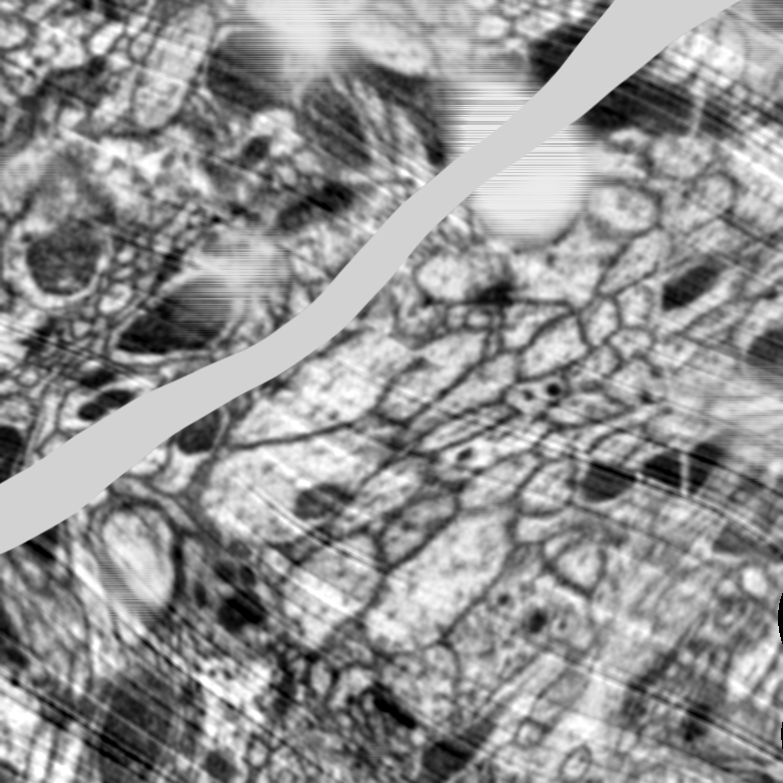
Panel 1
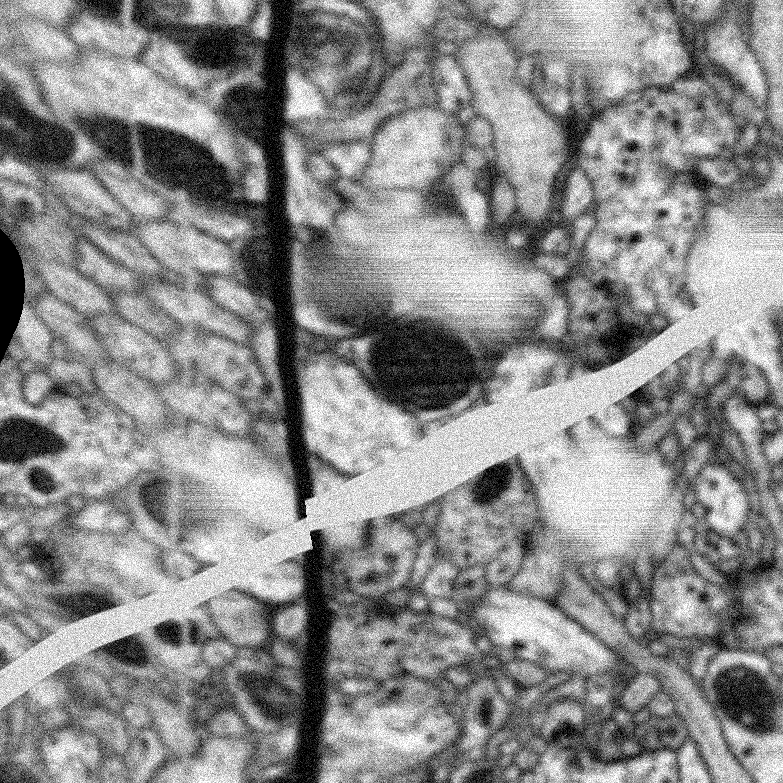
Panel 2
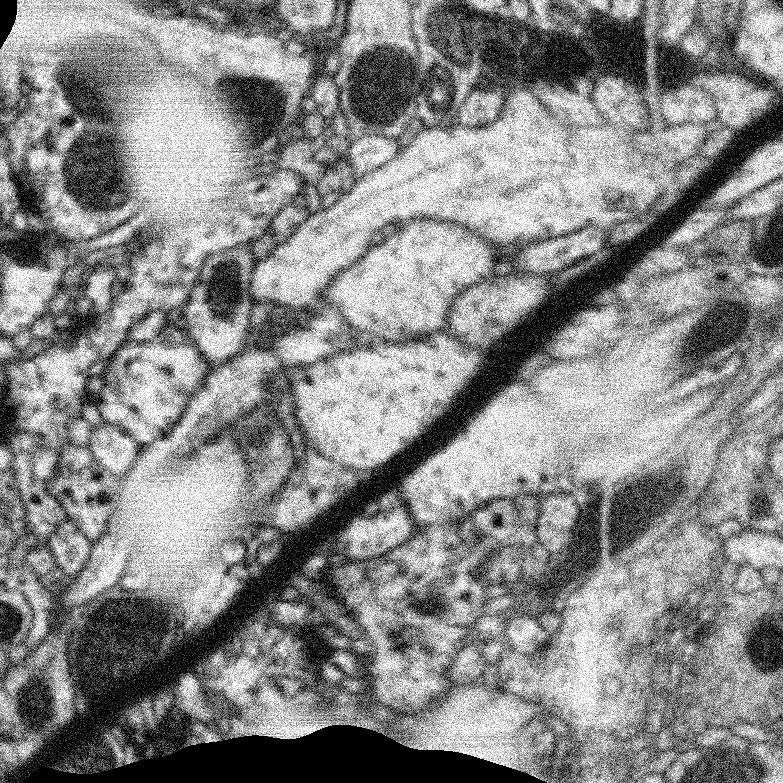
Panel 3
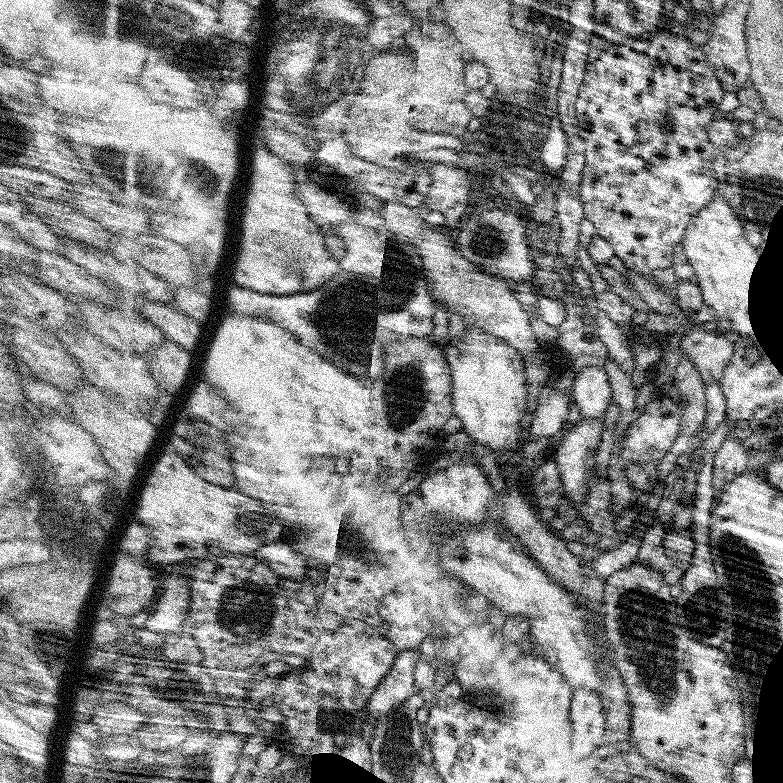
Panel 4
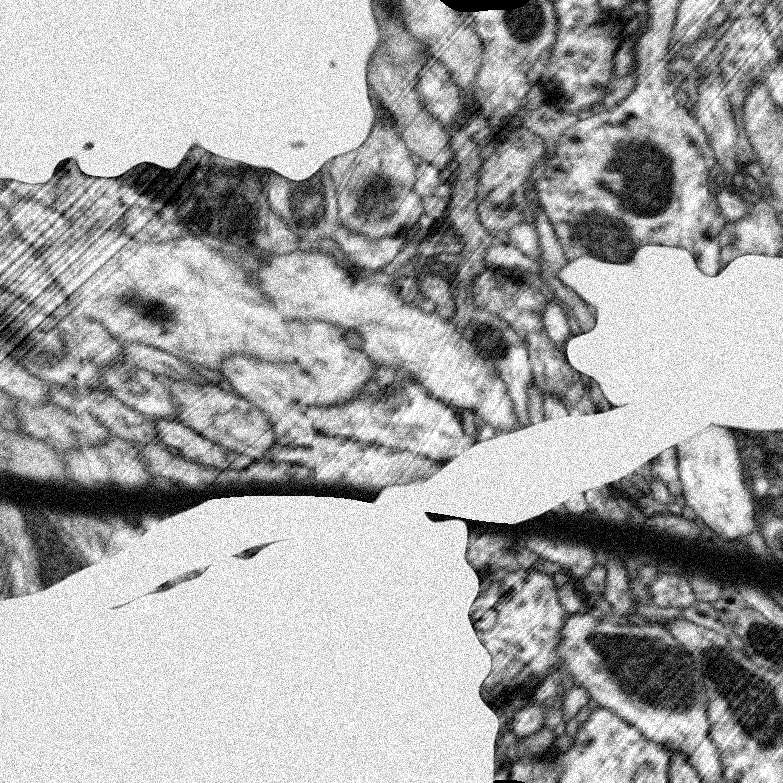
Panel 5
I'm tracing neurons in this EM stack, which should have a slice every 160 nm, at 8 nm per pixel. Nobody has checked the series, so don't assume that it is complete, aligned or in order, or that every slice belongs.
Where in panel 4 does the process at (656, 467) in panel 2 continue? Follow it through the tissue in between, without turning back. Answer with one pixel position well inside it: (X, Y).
(593, 389)

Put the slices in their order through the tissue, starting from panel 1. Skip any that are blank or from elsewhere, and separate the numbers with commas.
1, 3, 5, 4, 2

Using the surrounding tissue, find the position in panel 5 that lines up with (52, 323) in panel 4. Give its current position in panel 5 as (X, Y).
(11, 456)

